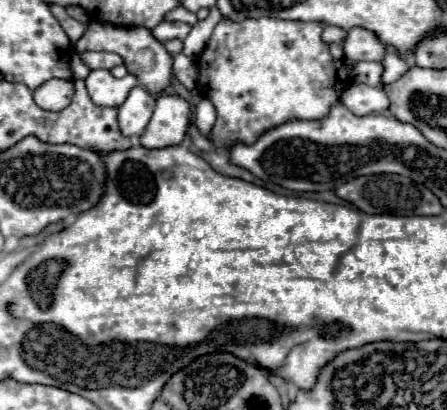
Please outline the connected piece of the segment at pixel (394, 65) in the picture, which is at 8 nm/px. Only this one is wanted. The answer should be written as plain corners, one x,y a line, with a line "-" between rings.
390,48
386,50
386,54
380,60
380,64
384,66
384,72
382,72
382,78
380,78
380,84
378,86
388,86
388,84
396,82
398,78
402,78
408,72
408,64
402,60
402,56
396,54

